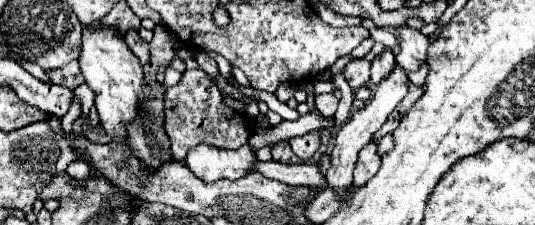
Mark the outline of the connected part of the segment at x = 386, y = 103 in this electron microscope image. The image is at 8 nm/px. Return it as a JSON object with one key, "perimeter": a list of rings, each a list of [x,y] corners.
{"perimeter":[[[397,66],[385,80],[381,80],[381,84],[375,88],[373,98],[365,104],[365,108],[353,112],[351,118],[349,118],[349,120],[343,124],[343,128],[339,130],[339,134],[337,134],[337,138],[335,138],[335,148],[331,150],[331,168],[329,168],[327,174],[325,174],[327,186],[333,188],[339,198],[345,196],[347,188],[349,188],[351,182],[353,182],[353,168],[355,168],[355,164],[357,164],[357,154],[359,154],[359,150],[373,140],[373,134],[385,124],[387,116],[389,116],[389,114],[395,110],[395,106],[405,98],[407,86],[409,86],[407,72]]]}

